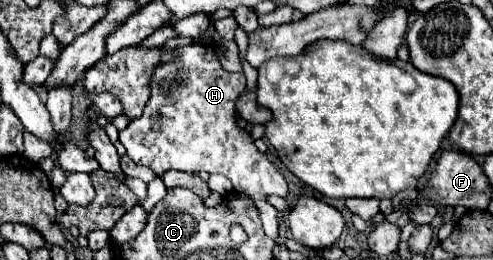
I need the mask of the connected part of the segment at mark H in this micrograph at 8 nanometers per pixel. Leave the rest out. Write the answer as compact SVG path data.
M189 45L189 47L179 47L177 49L179 59L173 63L159 65L153 73L151 79L151 99L143 111L143 115L135 121L131 121L125 129L119 131L119 141L125 147L127 155L137 163L137 165L147 165L153 169L159 177L167 173L169 169L175 171L187 171L187 173L221 173L231 179L233 187L237 193L249 195L259 209L263 229L274 241L279 233L279 223L277 223L277 209L267 201L269 195L287 195L287 183L283 175L273 167L273 163L257 151L253 145L253 139L249 137L247 131L239 129L233 121L235 115L235 101L245 89L245 75L243 73L229 73L221 67L217 53L213 47L205 45Z

